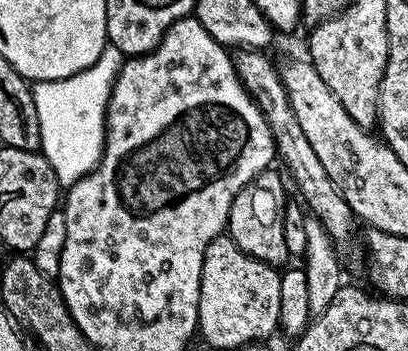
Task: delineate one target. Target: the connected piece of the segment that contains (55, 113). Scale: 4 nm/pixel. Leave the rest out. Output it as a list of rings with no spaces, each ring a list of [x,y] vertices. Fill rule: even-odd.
[[[109,43],[86,71],[57,81],[37,81],[31,86],[34,107],[38,111],[39,152],[44,154],[50,167],[54,167],[61,186],[70,186],[85,177],[104,154],[108,100],[125,60],[125,54]]]

